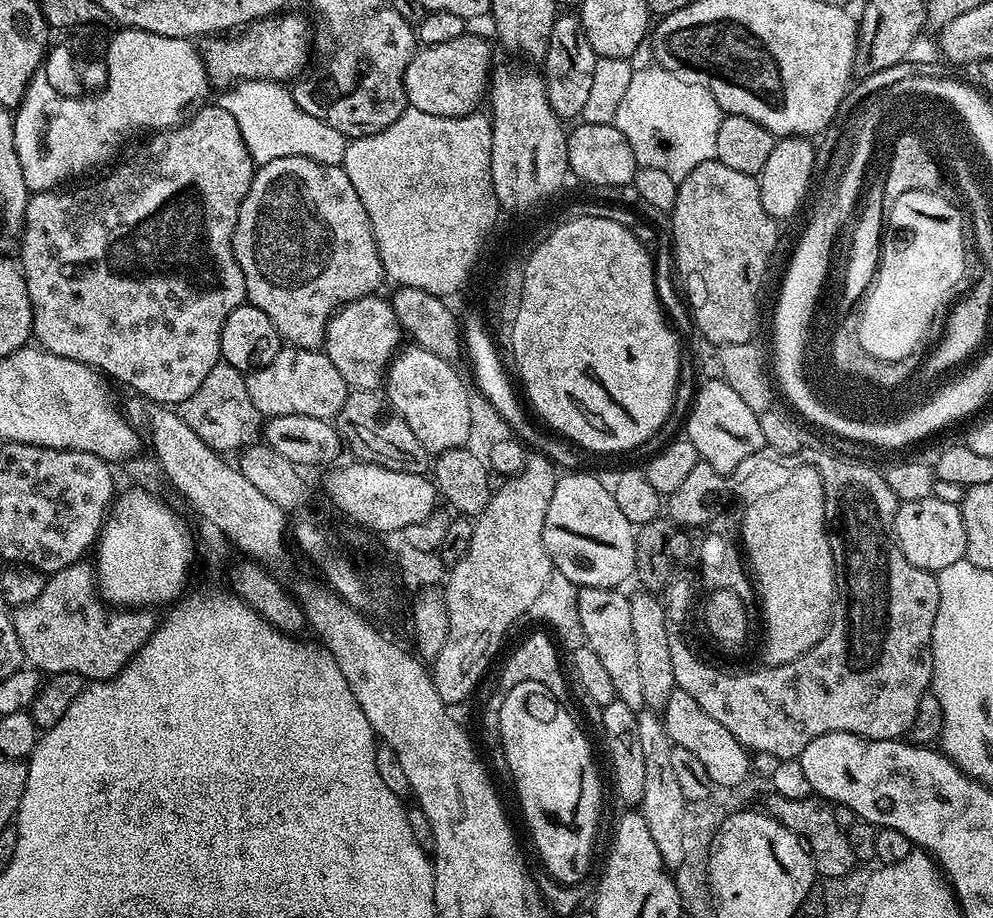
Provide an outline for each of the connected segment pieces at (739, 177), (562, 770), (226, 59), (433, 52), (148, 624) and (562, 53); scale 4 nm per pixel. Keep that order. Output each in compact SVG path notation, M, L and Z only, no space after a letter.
M715 159L702 162L688 177L679 181L679 185L678 198L674 202L670 213L670 219L672 219L672 252L676 255L676 268L680 271L680 280L684 283L684 292L688 295L688 304L692 307L692 316L696 319L697 329L695 331L699 335L705 336L712 343L715 340L742 340L748 334L749 324L757 321L758 318L754 314L752 296L756 289L757 280L760 278L760 272L763 271L764 265L773 259L774 254L772 254L772 251L776 248L777 221L773 220L770 214L766 214L766 209L762 206L759 179L750 174L741 174L738 170L730 170L730 166L722 166L722 162Z
M522 682L521 685L514 686L508 694L502 705L500 716L500 730L498 742L504 747L503 763L508 765L508 772L512 775L512 781L515 784L514 796L520 799L520 808L524 811L524 820L528 823L528 832L532 835L532 840L536 843L536 852L540 855L540 860L545 864L543 866L549 876L560 881L562 884L578 885L585 879L584 875L588 872L588 867L592 864L592 847L596 844L596 823L600 820L600 776L596 773L596 764L592 761L592 748L588 745L588 740L584 737L584 732L580 729L580 724L564 709L565 705L558 701L547 691L546 688L539 685L538 682Z
M284 15L266 16L235 34L220 34L209 39L205 43L209 44L202 48L209 81L224 90L242 80L288 82L299 77L309 67L308 51L312 44L314 48L314 32L302 17Z
M465 34L442 46L421 47L404 75L409 105L435 116L469 116L485 99L493 64L492 48L480 36Z
M74 563L62 570L51 573L44 581L42 594L34 602L12 612L14 630L20 639L24 659L41 674L73 672L84 677L85 681L113 680L135 658L158 623L157 613L152 610L133 610L109 606L98 591L96 569L91 563Z
M557 15L550 30L550 46L542 61L542 75L546 86L546 98L554 114L561 120L575 121L582 106L586 106L597 59L596 51L590 46L590 42L586 42L586 34L580 25L579 15Z

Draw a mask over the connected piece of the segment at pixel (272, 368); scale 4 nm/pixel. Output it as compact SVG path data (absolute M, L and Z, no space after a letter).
M281 347L274 362L247 373L246 377L251 406L264 418L282 414L306 414L306 418L335 421L350 391L342 374L338 374L334 362L330 362L323 350L314 348Z

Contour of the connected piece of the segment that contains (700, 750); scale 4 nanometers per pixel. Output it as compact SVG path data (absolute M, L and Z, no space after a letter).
M676 687L674 694L670 694L670 702L666 702L662 709L662 719L673 744L682 746L682 750L690 750L690 754L702 761L706 774L710 774L717 789L736 790L741 787L739 784L748 776L749 749L741 746L738 738L734 738L734 734L730 734L722 722L710 718L710 714L706 714L706 710L702 710L702 706L698 706L698 702L686 694L686 690Z

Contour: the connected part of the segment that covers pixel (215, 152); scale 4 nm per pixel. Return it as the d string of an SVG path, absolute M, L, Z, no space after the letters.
M205 106L197 112L193 112L187 120L178 128L169 128L159 134L153 135L152 140L137 156L129 158L125 164L120 164L113 170L109 176L101 178L97 184L88 184L85 188L76 188L73 192L64 192L68 190L53 190L51 192L33 192L29 195L28 205L26 206L26 214L24 215L24 226L18 233L20 239L20 256L18 255L18 263L24 273L24 281L26 282L26 290L30 294L30 302L32 303L32 336L35 343L41 348L45 348L47 352L53 352L56 356L62 358L70 358L77 360L83 364L88 364L91 368L99 370L105 377L117 380L120 384L125 384L137 396L145 396L147 400L153 400L156 404L165 406L179 406L184 399L190 398L198 386L206 379L206 374L213 370L214 366L222 360L220 355L220 339L222 338L222 326L226 322L226 318L230 318L230 314L240 304L245 303L248 291L246 290L246 278L242 274L242 266L236 261L236 255L232 249L232 235L236 229L238 222L238 210L242 206L242 202L248 196L250 190L250 182L254 165L250 158L250 150L246 150L246 142L242 142L242 130L238 130L238 122L234 122L234 118L230 114L226 114L226 110L219 106Z

